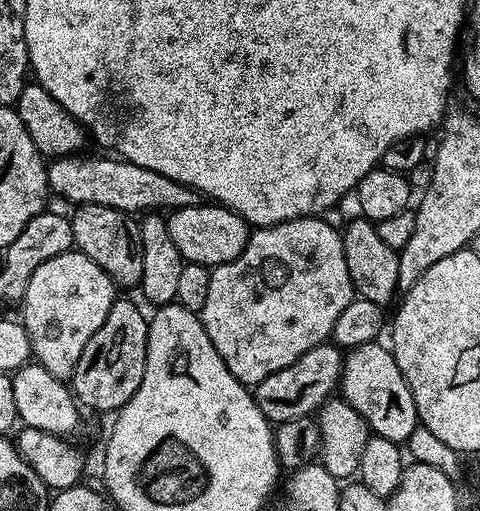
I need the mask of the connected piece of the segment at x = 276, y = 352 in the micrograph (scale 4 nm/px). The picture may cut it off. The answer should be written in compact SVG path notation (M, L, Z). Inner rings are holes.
M302 217L299 219L288 219L285 223L276 223L274 227L259 227L250 234L247 245L239 258L231 263L221 263L211 270L211 290L207 292L207 305L199 313L201 324L205 327L207 337L211 337L211 345L223 357L223 365L231 369L231 373L239 382L246 385L256 385L263 381L263 377L271 377L271 373L279 373L279 369L287 369L307 349L326 342L331 336L333 326L339 321L339 313L347 308L349 302L355 298L353 282L347 273L347 257L343 253L342 232L337 231L329 223L324 223L321 217Z

